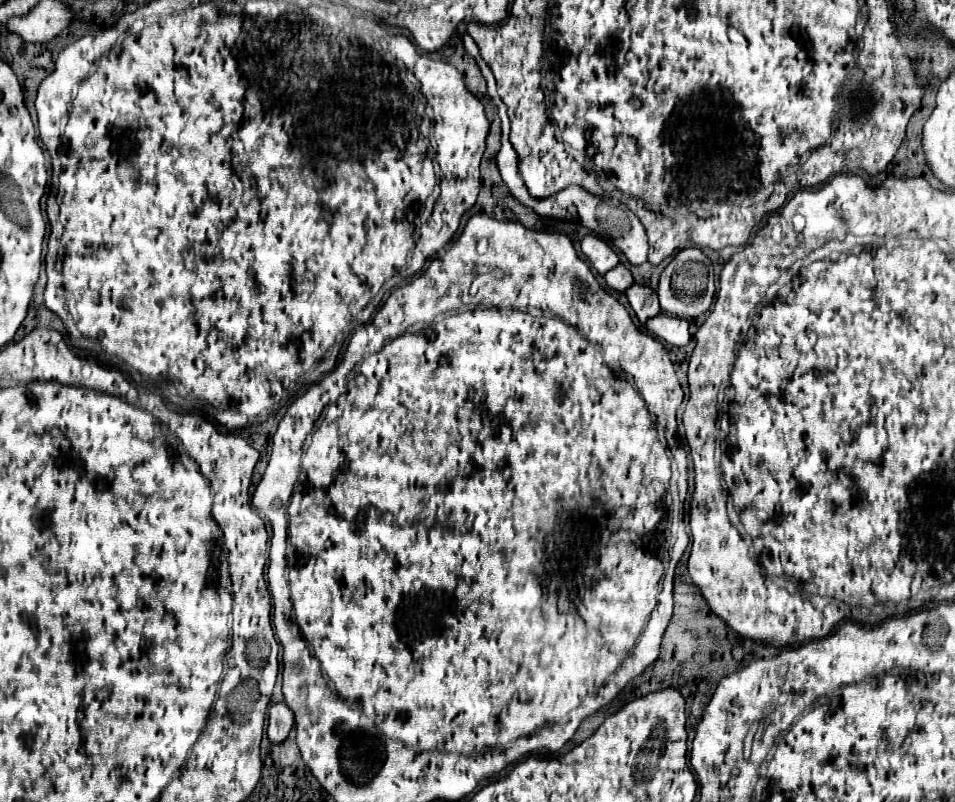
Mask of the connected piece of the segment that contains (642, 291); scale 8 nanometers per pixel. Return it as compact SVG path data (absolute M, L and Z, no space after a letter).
M631 285L627 291L625 291L625 297L629 301L629 305L633 307L637 319L641 323L645 323L647 319L655 317L661 309L659 309L659 299L657 299L657 293L645 285Z

